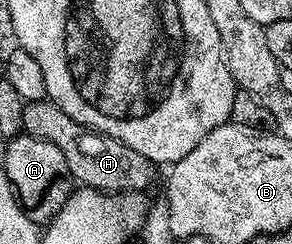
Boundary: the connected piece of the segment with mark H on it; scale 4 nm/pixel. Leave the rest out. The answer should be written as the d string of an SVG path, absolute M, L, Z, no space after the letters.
M48 98L26 103L21 126L24 134L51 141L51 145L55 145L59 153L63 153L63 161L67 161L67 169L74 180L78 184L94 187L97 191L148 192L153 178L157 175L158 168L150 159L143 157L143 153L135 153L131 145L123 145L123 141L67 117L67 113L63 113L63 109L59 109L59 105L55 105Z

